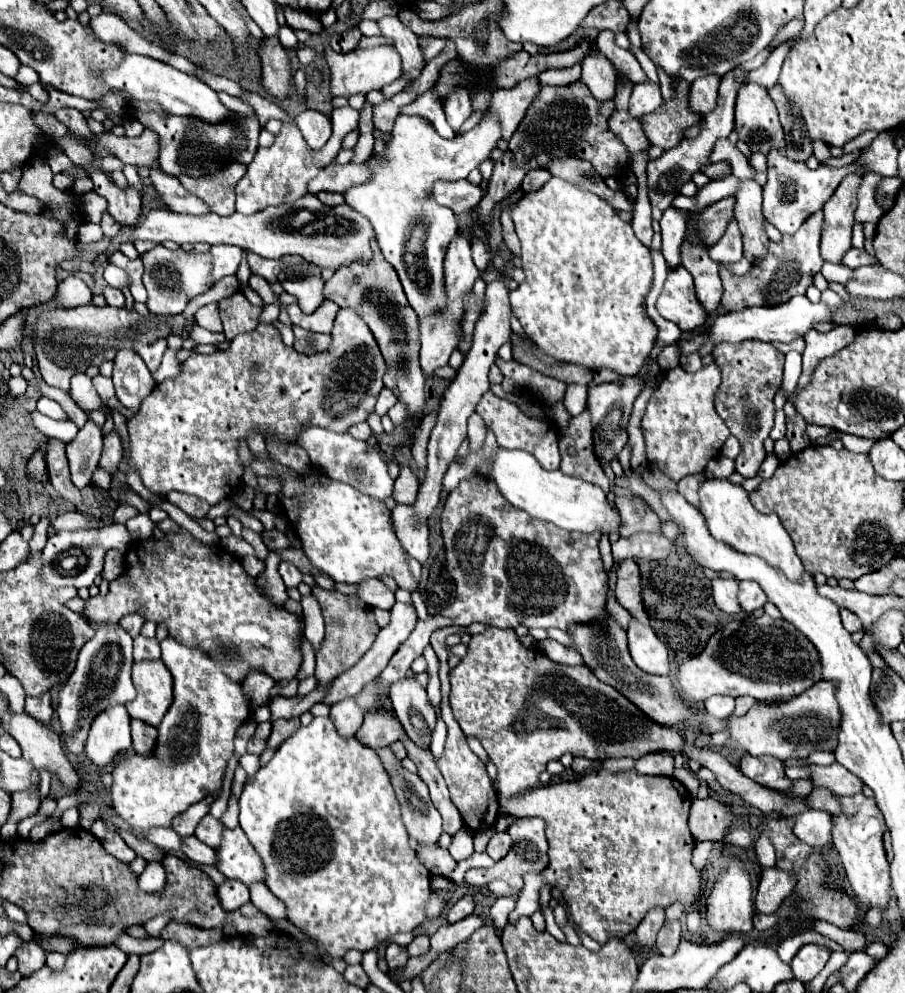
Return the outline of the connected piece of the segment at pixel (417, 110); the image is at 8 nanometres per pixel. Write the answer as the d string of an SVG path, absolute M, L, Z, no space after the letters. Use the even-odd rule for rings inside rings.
M427 90L425 94L421 94L415 102L403 106L403 110L399 110L399 112L401 114L417 114L417 116L423 116L423 118L431 120L433 126L435 126L435 130L443 138L453 138L455 136L455 132L451 130L451 126L445 120L445 114L443 114L443 108L441 108L437 96L431 90Z

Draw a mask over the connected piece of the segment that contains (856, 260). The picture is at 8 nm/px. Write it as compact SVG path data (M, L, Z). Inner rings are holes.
M851 248L843 256L843 264L847 264L849 268L859 268L859 266L867 266L867 264L877 264L877 258L869 256L865 252L865 248Z

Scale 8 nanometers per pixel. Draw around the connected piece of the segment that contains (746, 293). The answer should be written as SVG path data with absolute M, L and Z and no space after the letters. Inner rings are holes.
M815 212L811 218L807 218L807 222L803 222L803 226L795 232L795 234L783 234L783 238L779 242L769 242L767 246L767 254L759 260L753 262L751 270L745 276L737 276L729 270L727 264L721 264L721 280L723 280L723 300L721 306L725 312L737 312L743 310L747 306L779 306L787 300L791 300L797 294L805 294L805 290L813 284L813 276L821 270L823 260L819 254L819 238L821 238L821 224L823 224L823 212Z

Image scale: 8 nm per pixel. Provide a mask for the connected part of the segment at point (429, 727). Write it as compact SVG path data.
M403 678L389 686L389 698L407 736L417 746L429 746L437 716L425 688L415 678Z

